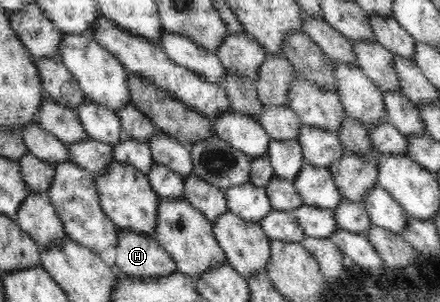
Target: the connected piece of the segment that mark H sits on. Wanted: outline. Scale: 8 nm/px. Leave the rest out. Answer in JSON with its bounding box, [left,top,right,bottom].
[115,228,177,279]

